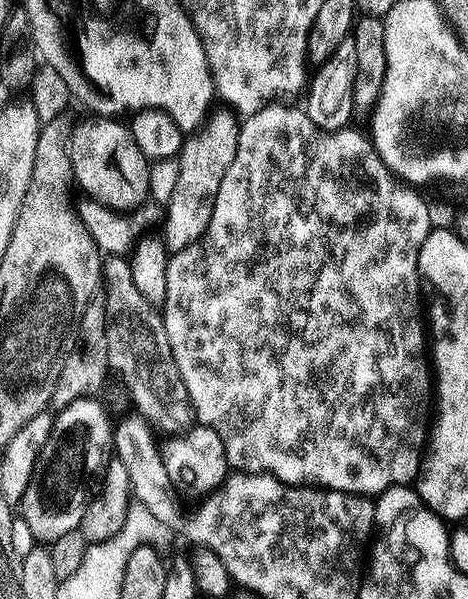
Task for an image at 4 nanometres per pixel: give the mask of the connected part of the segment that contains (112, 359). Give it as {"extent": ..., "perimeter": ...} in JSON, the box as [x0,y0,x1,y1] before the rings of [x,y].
{"extent":[101,256,196,436],"perimeter":[[[107,256],[103,258],[103,280],[101,283],[105,293],[102,295],[105,304],[105,344],[107,345],[107,365],[112,371],[119,373],[131,402],[136,406],[138,417],[144,423],[165,434],[178,436],[193,426],[196,421],[195,410],[191,407],[189,392],[185,388],[185,380],[181,380],[181,372],[177,372],[177,364],[171,355],[169,340],[165,336],[162,313],[141,296],[137,284],[133,284],[131,263],[123,256]]]}

